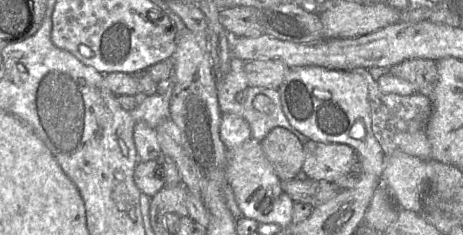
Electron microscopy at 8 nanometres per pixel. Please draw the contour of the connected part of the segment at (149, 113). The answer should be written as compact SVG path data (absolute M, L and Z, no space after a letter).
M174 79L164 94L142 95L138 106L128 111L136 120L146 122L156 128L162 121L170 118L170 102L174 88Z

